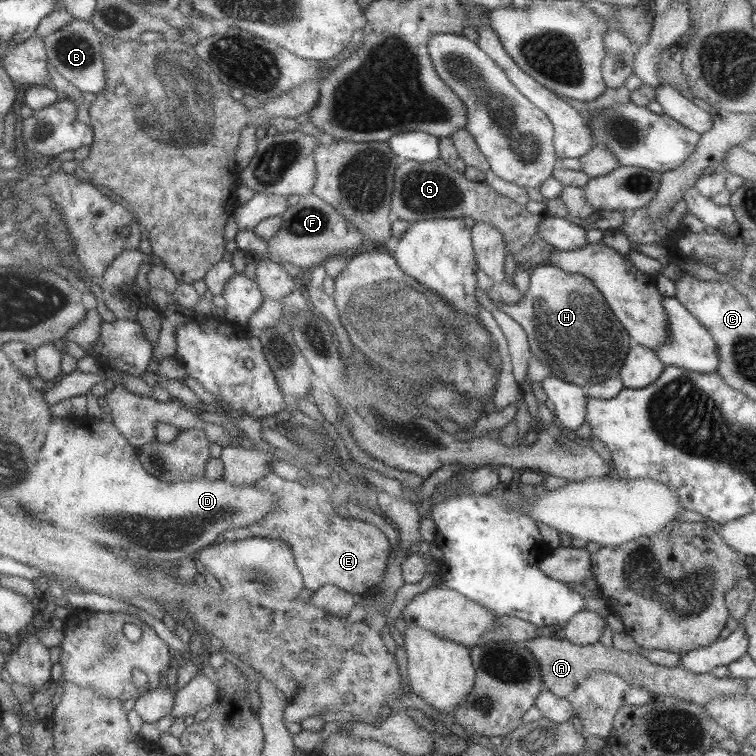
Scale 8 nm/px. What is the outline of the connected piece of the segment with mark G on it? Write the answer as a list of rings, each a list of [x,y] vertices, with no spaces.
[[[441,158],[430,162],[404,161],[394,173],[394,184],[390,203],[390,221],[400,222],[404,225],[415,223],[419,220],[436,220],[437,218],[463,218],[470,217],[477,223],[491,224],[501,235],[507,244],[507,257],[510,265],[517,265],[521,270],[531,270],[532,267],[543,266],[551,252],[556,250],[538,236],[538,225],[544,220],[545,214],[529,214],[519,205],[518,200],[511,200],[499,195],[493,188],[484,182],[470,182],[461,172],[455,172],[449,168]]]

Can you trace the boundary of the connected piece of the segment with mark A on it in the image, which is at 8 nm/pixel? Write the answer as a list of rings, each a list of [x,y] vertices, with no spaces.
[[[550,636],[534,637],[525,641],[525,648],[533,656],[540,668],[541,682],[548,692],[554,696],[570,699],[579,684],[587,675],[594,672],[615,673],[625,679],[632,686],[640,686],[658,696],[671,696],[679,700],[685,700],[691,704],[699,704],[701,707],[713,698],[736,698],[745,696],[745,679],[723,677],[717,678],[712,673],[695,673],[679,666],[663,667],[652,664],[633,651],[621,652],[614,647],[603,646],[599,642],[589,645],[577,645],[566,639],[556,640]]]

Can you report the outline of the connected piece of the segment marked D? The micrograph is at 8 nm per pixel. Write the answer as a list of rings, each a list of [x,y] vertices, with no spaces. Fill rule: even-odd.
[[[53,416],[49,425],[49,429],[45,434],[45,440],[43,440],[43,448],[41,448],[39,458],[37,458],[37,464],[35,464],[35,470],[33,470],[33,474],[25,480],[27,492],[23,490],[21,502],[23,502],[25,510],[29,510],[31,514],[35,514],[37,518],[43,518],[43,520],[51,522],[53,526],[59,526],[59,528],[65,528],[65,530],[75,530],[75,532],[81,530],[83,536],[89,538],[89,540],[93,540],[93,542],[109,544],[109,546],[121,546],[121,548],[127,548],[127,550],[137,552],[139,556],[149,558],[149,560],[169,560],[169,563],[177,564],[185,559],[189,559],[189,556],[193,554],[193,552],[200,551],[203,547],[213,544],[213,540],[215,540],[217,534],[222,531],[241,528],[241,526],[245,526],[245,524],[253,524],[253,522],[261,520],[267,512],[271,512],[271,510],[275,508],[273,495],[269,494],[269,491],[263,491],[263,489],[253,487],[253,484],[233,485],[223,479],[210,481],[205,478],[197,479],[196,481],[166,483],[149,475],[149,473],[141,467],[141,463],[139,463],[139,459],[137,459],[137,455],[135,455],[136,447],[128,443],[126,438],[119,433],[119,430],[113,426],[113,423],[106,423],[101,419],[93,418],[93,424],[88,426],[85,422],[80,423],[76,417]]]

